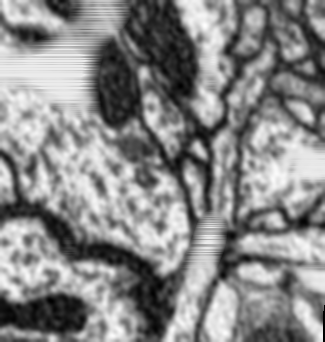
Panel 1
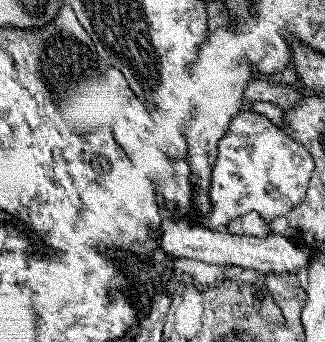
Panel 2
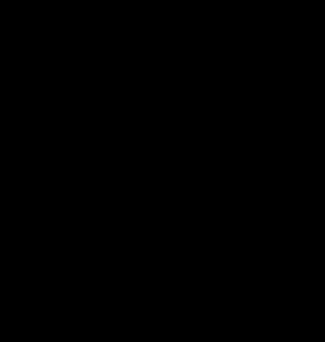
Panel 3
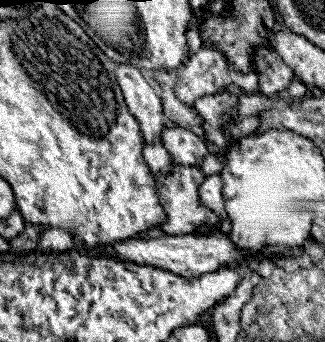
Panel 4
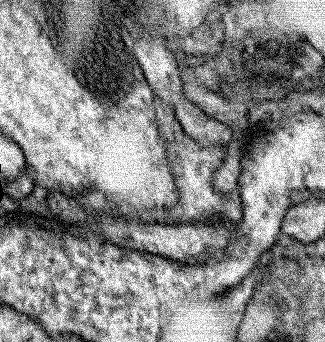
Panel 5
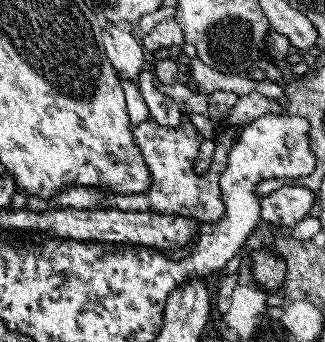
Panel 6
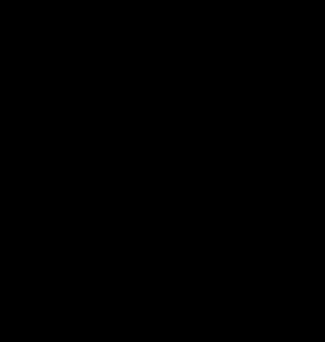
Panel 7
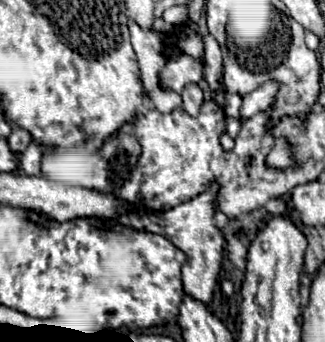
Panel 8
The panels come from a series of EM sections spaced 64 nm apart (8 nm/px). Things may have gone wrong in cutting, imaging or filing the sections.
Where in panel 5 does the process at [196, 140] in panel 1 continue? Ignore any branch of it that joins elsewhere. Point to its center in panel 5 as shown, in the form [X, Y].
[206, 131]

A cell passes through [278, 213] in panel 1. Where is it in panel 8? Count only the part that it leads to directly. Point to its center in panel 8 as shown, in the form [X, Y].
[316, 202]

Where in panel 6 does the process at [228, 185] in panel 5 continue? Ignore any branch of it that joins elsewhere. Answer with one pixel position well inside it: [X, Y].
[204, 160]

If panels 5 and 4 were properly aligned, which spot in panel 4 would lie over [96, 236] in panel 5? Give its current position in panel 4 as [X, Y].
[83, 258]

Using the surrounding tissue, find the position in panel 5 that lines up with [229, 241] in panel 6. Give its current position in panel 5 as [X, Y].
[246, 255]

